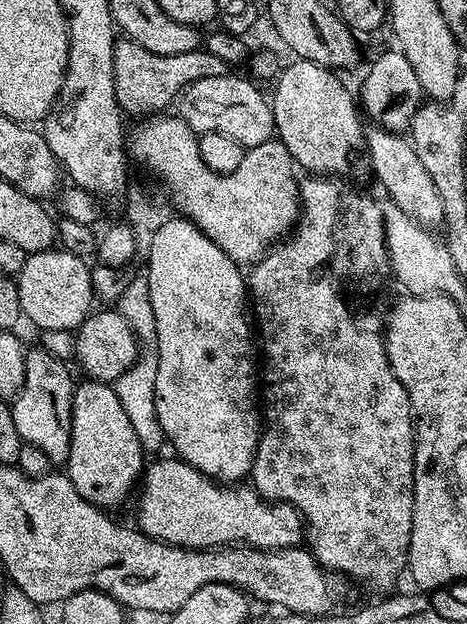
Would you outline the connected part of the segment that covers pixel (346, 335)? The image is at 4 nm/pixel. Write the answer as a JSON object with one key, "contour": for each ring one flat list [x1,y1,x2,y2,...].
{"contour":[[307,177,299,184,299,221,290,236,291,243,284,242,263,256,249,271,249,303,257,324,257,339,261,344,261,403,265,408,265,426,259,436,259,448,250,478,253,486,264,499,287,503,303,516,309,550,320,565,340,577,352,579,371,591,391,593,396,590,399,574,408,570,407,550,411,544,413,529,413,501,415,500,415,453,417,450,417,423,413,418,409,393,397,381,387,356,385,338,385,307,379,294,392,274,391,256,387,254,383,208,380,200,370,199,365,192,355,192,339,177]]}

